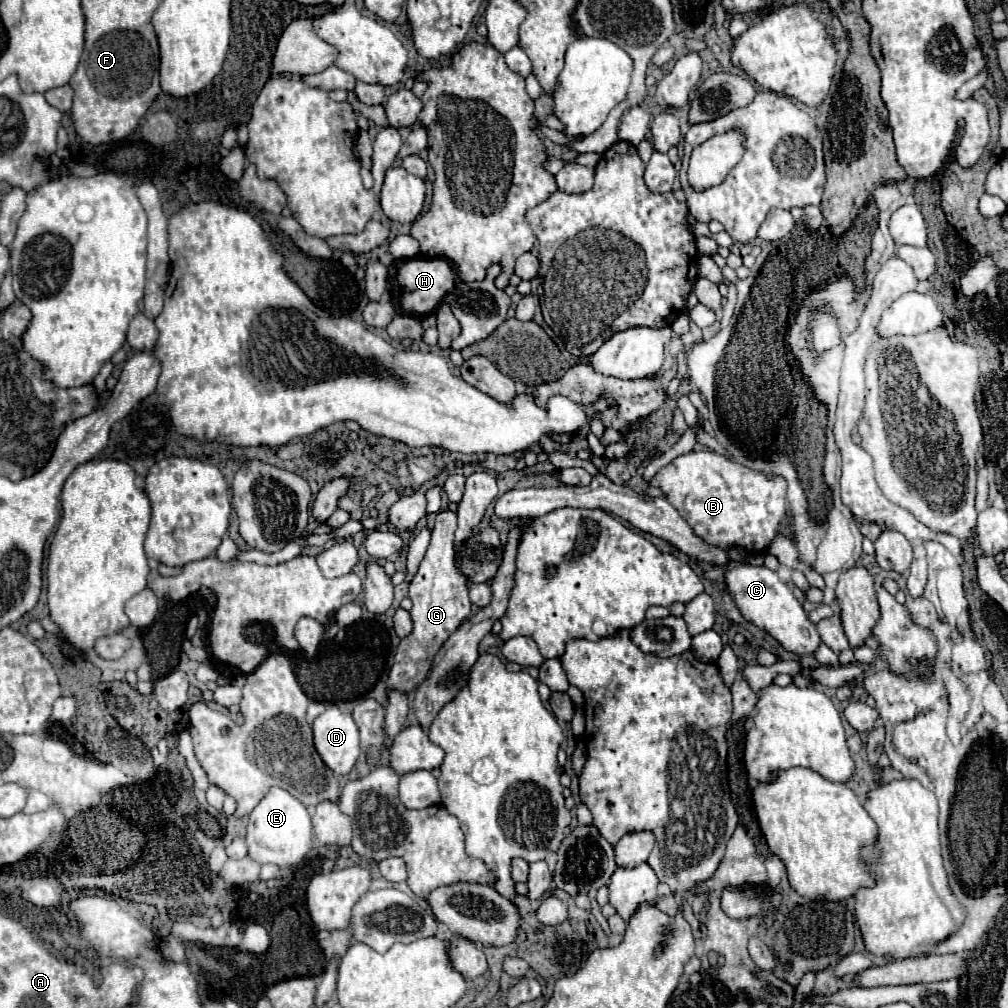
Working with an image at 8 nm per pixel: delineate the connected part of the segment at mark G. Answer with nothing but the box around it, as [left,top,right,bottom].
[387,510,471,694]

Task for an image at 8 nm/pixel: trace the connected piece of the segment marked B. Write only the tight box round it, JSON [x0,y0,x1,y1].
[651,450,787,552]

